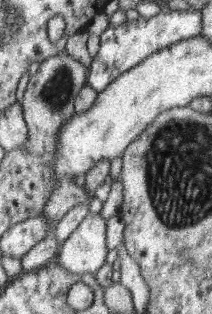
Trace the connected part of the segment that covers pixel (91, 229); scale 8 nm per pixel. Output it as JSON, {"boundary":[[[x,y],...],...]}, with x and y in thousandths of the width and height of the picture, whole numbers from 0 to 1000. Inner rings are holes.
{"boundary":[[[420,678],[283,780],[255,834],[344,873],[453,873],[505,818],[495,697]]]}

